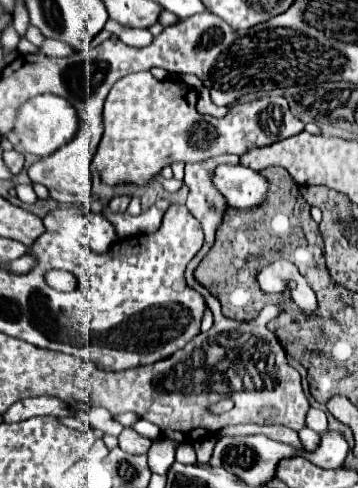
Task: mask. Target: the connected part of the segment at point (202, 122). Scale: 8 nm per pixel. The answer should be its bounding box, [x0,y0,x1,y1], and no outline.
[94,73,304,185]

